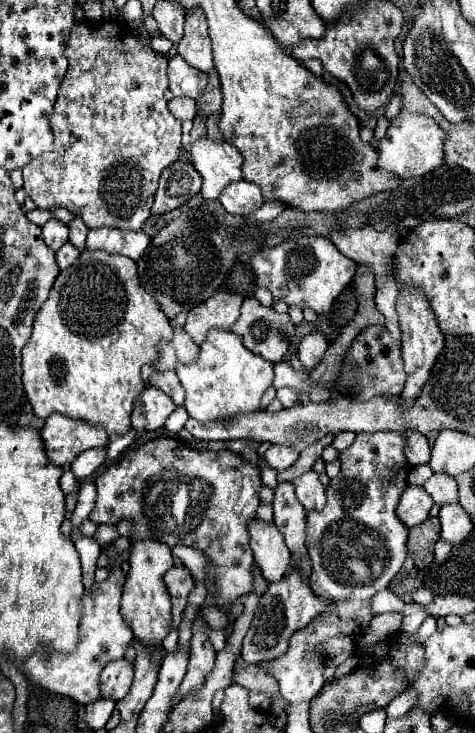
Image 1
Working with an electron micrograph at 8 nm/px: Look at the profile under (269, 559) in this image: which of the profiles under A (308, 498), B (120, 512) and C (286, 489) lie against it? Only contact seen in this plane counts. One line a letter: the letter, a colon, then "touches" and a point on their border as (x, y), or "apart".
A: apart
B: touches (248, 537)
C: touches (277, 527)

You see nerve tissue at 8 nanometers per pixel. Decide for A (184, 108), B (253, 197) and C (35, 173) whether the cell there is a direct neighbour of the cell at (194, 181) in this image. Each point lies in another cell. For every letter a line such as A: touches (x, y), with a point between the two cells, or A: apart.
A: apart
B: apart
C: touches (158, 182)

